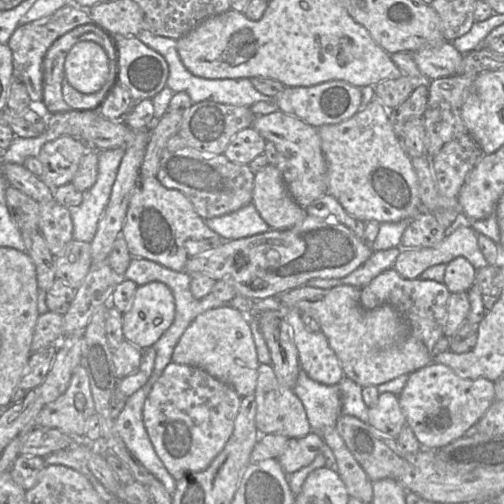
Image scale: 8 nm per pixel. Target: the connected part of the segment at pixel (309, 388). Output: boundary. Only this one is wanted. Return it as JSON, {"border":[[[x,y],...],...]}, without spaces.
{"border":[[[300,369],[294,393],[302,402],[313,432],[322,436],[326,428],[336,428],[341,416],[341,399],[338,385],[318,383]]]}

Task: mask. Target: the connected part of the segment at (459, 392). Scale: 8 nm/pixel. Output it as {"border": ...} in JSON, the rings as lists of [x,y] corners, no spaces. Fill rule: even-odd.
{"border":[[[431,362],[411,373],[397,396],[406,424],[420,445],[437,450],[464,436],[476,424],[494,400],[494,382],[485,378],[464,379],[446,365]]]}

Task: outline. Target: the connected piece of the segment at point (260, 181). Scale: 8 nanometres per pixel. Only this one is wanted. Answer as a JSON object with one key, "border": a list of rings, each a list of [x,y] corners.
{"border":[[[276,165],[255,173],[252,203],[263,220],[275,230],[288,230],[302,223],[307,213],[289,194]]]}

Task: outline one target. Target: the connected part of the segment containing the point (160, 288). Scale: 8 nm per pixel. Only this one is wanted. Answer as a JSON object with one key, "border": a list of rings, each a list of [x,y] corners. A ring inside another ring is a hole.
{"border":[[[163,282],[138,286],[128,309],[123,313],[125,340],[140,349],[153,346],[172,325],[175,299]]]}

